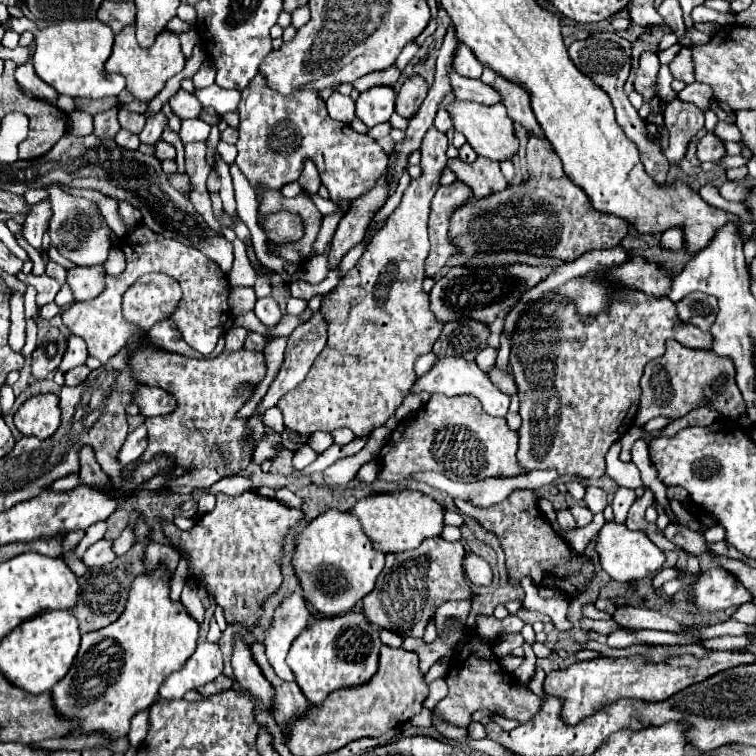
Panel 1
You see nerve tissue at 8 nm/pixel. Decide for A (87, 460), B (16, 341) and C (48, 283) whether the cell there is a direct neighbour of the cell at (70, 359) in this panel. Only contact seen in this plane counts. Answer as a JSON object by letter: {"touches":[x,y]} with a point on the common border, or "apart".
{"A":"apart","B":"apart","C":"apart"}

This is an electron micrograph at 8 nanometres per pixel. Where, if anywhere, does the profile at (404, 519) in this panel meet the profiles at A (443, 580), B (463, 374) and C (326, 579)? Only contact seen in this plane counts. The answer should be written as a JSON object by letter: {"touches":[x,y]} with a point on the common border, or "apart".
{"A":{"touches":[414,548]},"B":"apart","C":{"touches":[366,534]}}

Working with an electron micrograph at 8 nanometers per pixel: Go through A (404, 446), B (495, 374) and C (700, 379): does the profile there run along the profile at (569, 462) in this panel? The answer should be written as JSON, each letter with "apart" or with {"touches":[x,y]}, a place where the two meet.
{"A":{"touches":[516,454]},"B":{"touches":[514,380]},"C":{"touches":[657,357]}}

